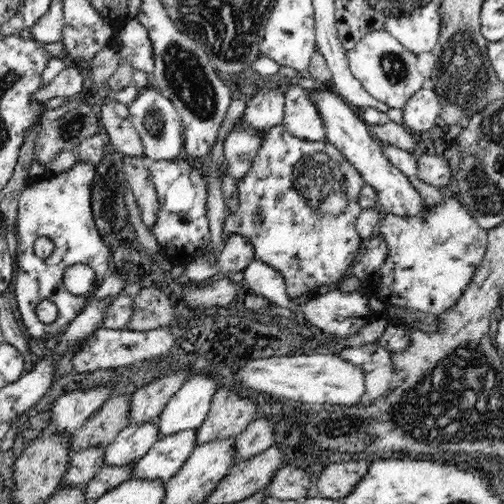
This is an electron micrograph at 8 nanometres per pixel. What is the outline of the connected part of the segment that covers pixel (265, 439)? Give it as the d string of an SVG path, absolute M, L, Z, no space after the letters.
M266 412L256 419L234 440L234 460L248 460L274 445L274 432L265 417Z

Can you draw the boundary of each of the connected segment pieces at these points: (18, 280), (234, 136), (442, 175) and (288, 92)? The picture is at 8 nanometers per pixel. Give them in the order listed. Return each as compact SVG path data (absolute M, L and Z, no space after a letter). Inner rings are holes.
M78 163L69 171L61 174L46 174L36 181L27 182L20 191L16 216L16 264L18 272L13 278L13 297L17 310L20 310L23 326L30 340L40 343L64 332L65 328L81 313L88 304L93 292L103 283L108 270L110 248L94 225L92 207L90 206L90 188L94 178L95 164ZM40 236L48 236L54 242L54 250L48 258L40 258L34 253L34 241ZM73 264L85 264L94 270L97 280L92 290L82 296L73 295L66 290L63 283L64 271ZM42 300L56 304L57 317L52 323L42 323L36 315L36 306Z
M240 120L234 125L234 129L224 142L224 157L228 161L229 174L237 181L241 181L256 160L262 136L244 131Z
M445 148L432 156L428 154L420 156L418 168L420 179L441 189L447 189L449 180L453 176L450 158Z
M292 81L284 86L285 110L283 125L290 134L306 141L326 139L324 121L313 103L309 90Z

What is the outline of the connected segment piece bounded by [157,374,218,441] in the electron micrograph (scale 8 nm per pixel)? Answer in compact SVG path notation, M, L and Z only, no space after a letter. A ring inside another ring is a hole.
M212 374L188 378L157 418L158 441L178 432L197 430L204 423L217 392L216 380L218 378Z

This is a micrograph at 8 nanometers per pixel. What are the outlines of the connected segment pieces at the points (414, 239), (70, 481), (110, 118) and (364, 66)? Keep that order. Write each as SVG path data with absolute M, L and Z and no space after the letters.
M450 195L443 203L438 206L429 206L425 213L414 218L387 213L380 222L378 221L376 234L386 242L386 260L382 262L376 275L370 279L373 287L370 296L378 298L385 306L400 307L402 316L397 319L388 318L388 322L404 325L403 320L406 315L422 312L438 316L452 308L470 284L488 246L487 230L476 222L458 199Z
M88 447L77 451L77 454L68 465L66 474L62 476L59 484L60 490L72 488L71 486L84 487L96 476L96 473L103 465L104 448Z
M117 100L105 101L98 115L102 133L112 149L130 157L143 156L144 145L131 121L128 104Z
M374 30L364 34L356 46L347 51L349 69L367 92L389 108L404 108L408 98L429 83L416 67L418 55L402 46L388 31Z

